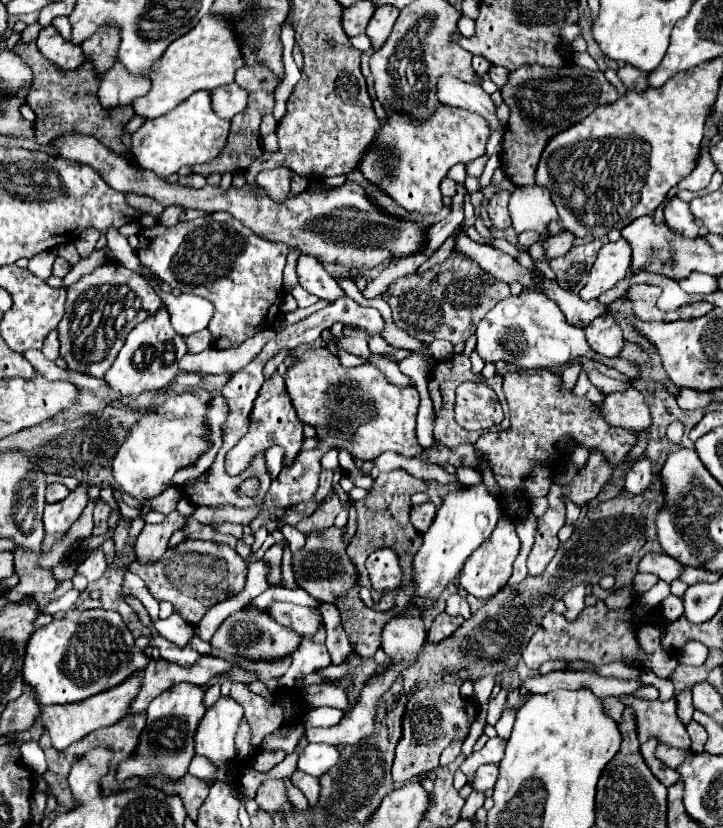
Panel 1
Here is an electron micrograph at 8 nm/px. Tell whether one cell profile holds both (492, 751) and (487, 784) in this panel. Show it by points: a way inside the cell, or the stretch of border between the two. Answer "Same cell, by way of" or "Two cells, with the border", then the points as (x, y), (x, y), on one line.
Two cells, with the border (468, 779), (472, 779), (472, 777), (475, 775), (475, 772), (477, 772), (477, 770), (480, 767), (483, 767), (487, 764), (498, 764)

